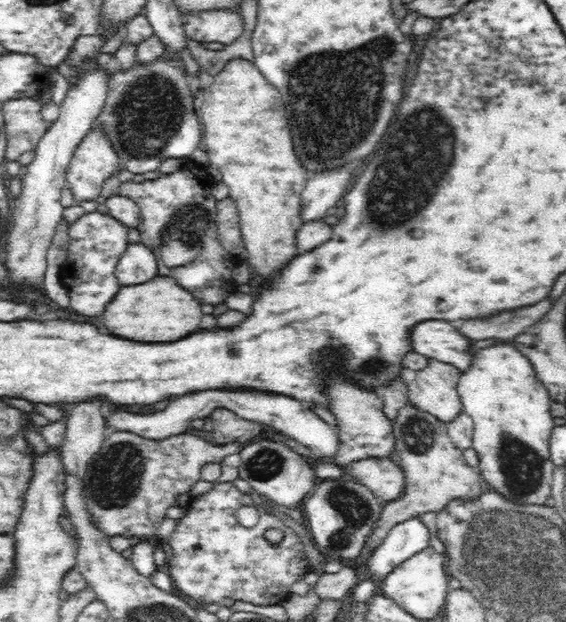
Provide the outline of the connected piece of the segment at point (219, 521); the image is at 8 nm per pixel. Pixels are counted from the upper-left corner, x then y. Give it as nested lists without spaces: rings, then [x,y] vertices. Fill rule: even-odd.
[[[214,482],[214,487],[200,495],[192,498],[187,505],[185,517],[178,521],[176,530],[169,538],[172,547],[172,556],[168,559],[169,576],[173,585],[180,594],[191,603],[205,606],[207,604],[219,603],[224,598],[232,598],[235,601],[244,601],[256,606],[272,606],[281,604],[286,600],[290,587],[296,580],[302,580],[304,575],[311,572],[311,566],[304,552],[304,546],[299,536],[286,526],[275,514],[267,513],[258,507],[250,495],[242,493],[231,482]],[[241,506],[254,506],[259,512],[258,522],[255,526],[244,527],[236,519],[236,510]],[[268,528],[280,528],[284,534],[284,540],[279,546],[272,546],[263,537]]]

